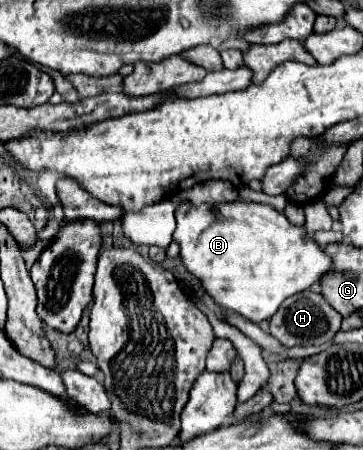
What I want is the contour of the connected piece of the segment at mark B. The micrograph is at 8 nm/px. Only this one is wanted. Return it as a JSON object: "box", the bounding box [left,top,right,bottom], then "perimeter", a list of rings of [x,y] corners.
{"box":[174,201,332,323],"perimeter":[[[188,201],[176,209],[176,231],[174,241],[180,245],[180,257],[186,269],[198,277],[202,289],[220,305],[242,317],[260,323],[268,321],[284,299],[310,289],[314,283],[332,271],[332,259],[320,249],[320,245],[306,233],[304,227],[292,225],[284,213],[278,213],[270,205],[232,201],[218,207],[200,205],[196,209]]]}

